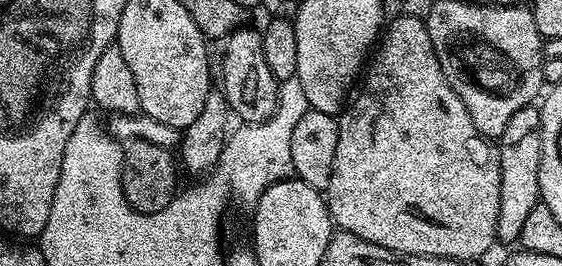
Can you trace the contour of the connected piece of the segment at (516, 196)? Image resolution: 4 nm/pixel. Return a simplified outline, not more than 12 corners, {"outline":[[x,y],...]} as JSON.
{"outline":[[542,113],[501,143],[497,241],[518,242],[540,204]]}

